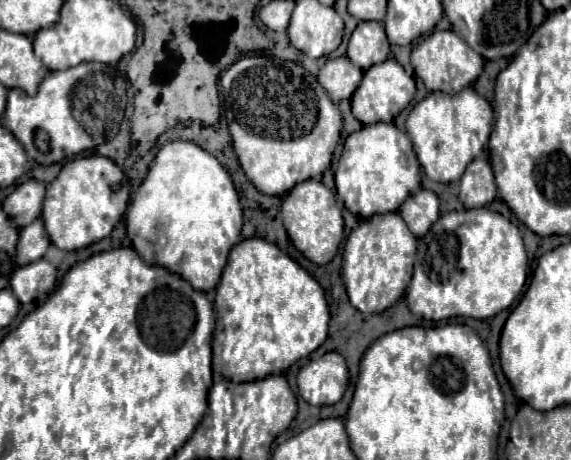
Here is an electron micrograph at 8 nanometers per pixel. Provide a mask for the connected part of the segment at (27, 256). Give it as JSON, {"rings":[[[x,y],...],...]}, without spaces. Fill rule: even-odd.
{"rings":[[[34,220],[32,224],[28,224],[26,228],[20,230],[20,240],[18,240],[18,254],[16,254],[16,262],[20,266],[30,264],[34,260],[40,260],[44,256],[44,252],[48,250],[50,240],[48,234],[44,230],[42,220]]]}

